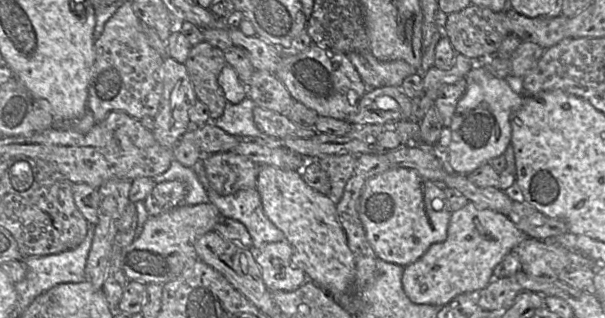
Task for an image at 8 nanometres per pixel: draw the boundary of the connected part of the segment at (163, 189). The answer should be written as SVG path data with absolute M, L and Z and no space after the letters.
M179 180L157 183L144 199L150 217L160 215L184 204L187 196L187 185Z

